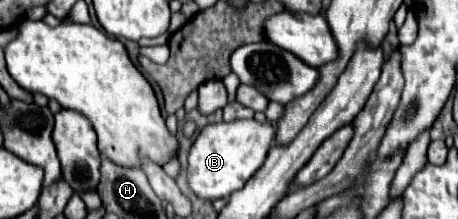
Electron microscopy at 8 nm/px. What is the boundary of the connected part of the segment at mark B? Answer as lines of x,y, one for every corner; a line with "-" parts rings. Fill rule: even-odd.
235,120
209,124
201,130
189,152
189,186
205,200
229,198
231,192
239,190
265,162
275,130
269,122
257,120

